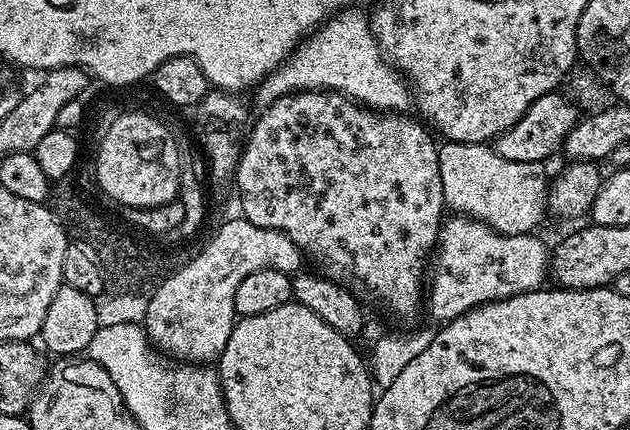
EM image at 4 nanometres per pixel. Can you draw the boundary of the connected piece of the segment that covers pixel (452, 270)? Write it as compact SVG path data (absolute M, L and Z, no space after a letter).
M449 217L441 223L441 237L431 255L431 277L427 282L427 306L429 302L429 314L437 324L455 320L488 302L526 294L546 285L551 250L536 233L501 234L478 218Z

